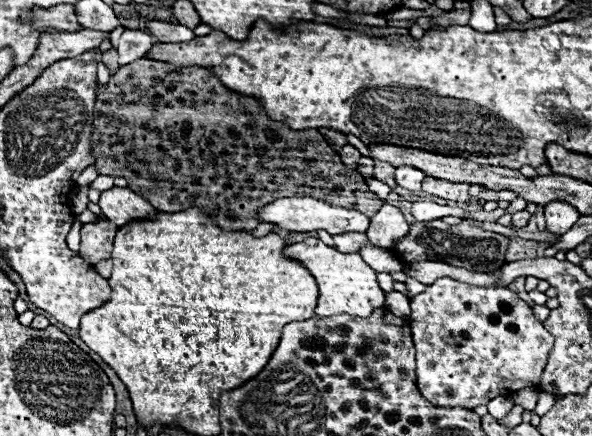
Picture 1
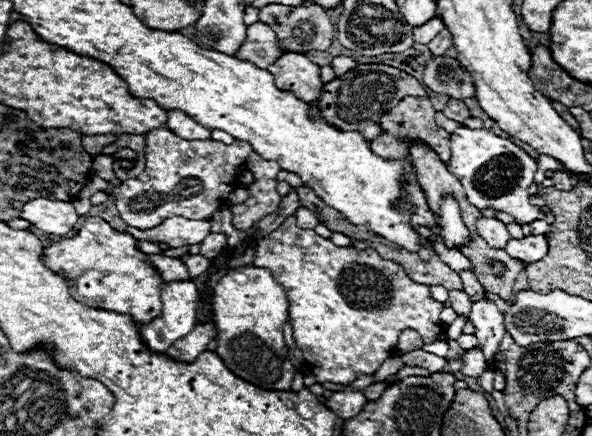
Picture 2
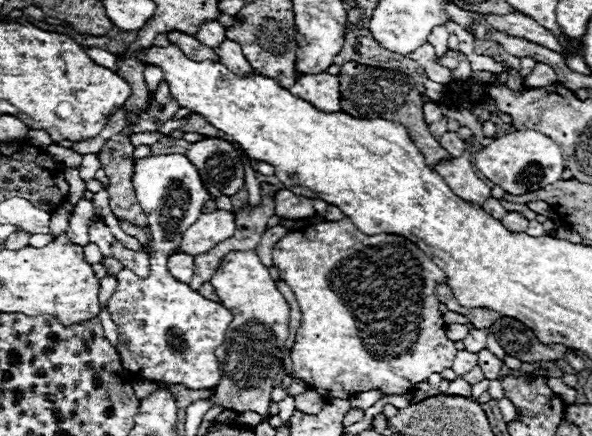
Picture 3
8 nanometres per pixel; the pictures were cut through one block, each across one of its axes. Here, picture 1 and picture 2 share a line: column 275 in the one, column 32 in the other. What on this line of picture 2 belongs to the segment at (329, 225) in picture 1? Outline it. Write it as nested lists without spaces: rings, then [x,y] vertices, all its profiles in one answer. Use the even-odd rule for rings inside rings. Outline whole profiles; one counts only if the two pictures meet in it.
[[[46,198],[24,204],[20,218],[28,220],[30,224],[48,234],[66,234],[78,222],[78,214],[72,202],[56,202]]]

